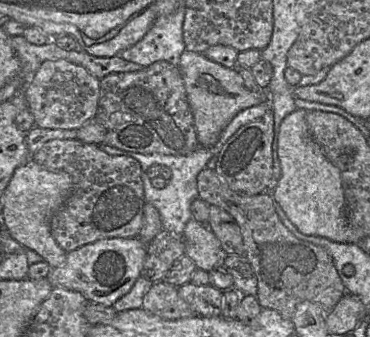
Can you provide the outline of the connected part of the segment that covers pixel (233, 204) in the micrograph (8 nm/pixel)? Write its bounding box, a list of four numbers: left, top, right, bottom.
[197,168,347,320]

